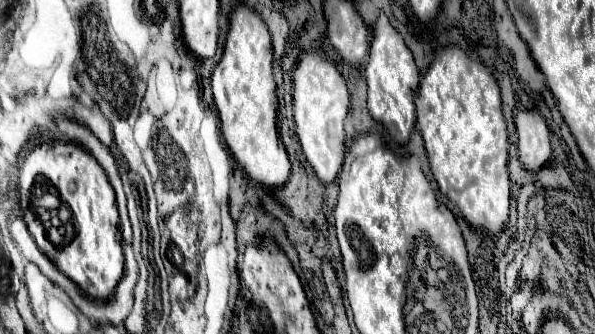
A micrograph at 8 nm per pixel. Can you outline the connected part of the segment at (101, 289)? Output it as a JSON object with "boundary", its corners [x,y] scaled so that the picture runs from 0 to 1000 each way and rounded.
{"boundary":[[[92,428],[92,434],[69,434],[59,440],[39,482],[35,500],[35,608],[39,608],[39,644],[42,644],[42,566],[49,566],[62,524],[79,530],[89,560],[99,572],[103,602],[116,614],[123,632],[123,662],[129,674],[129,698],[119,716],[116,734],[72,734],[69,751],[103,805],[106,823],[113,823],[123,847],[133,853],[136,871],[143,871],[150,889],[160,895],[180,895],[193,877],[193,859],[200,835],[207,829],[207,746],[203,746],[203,710],[200,698],[200,638],[193,608],[193,578],[187,548],[180,542],[176,512],[163,488],[160,470],[153,470],[146,452],[133,446],[126,428]]]}

